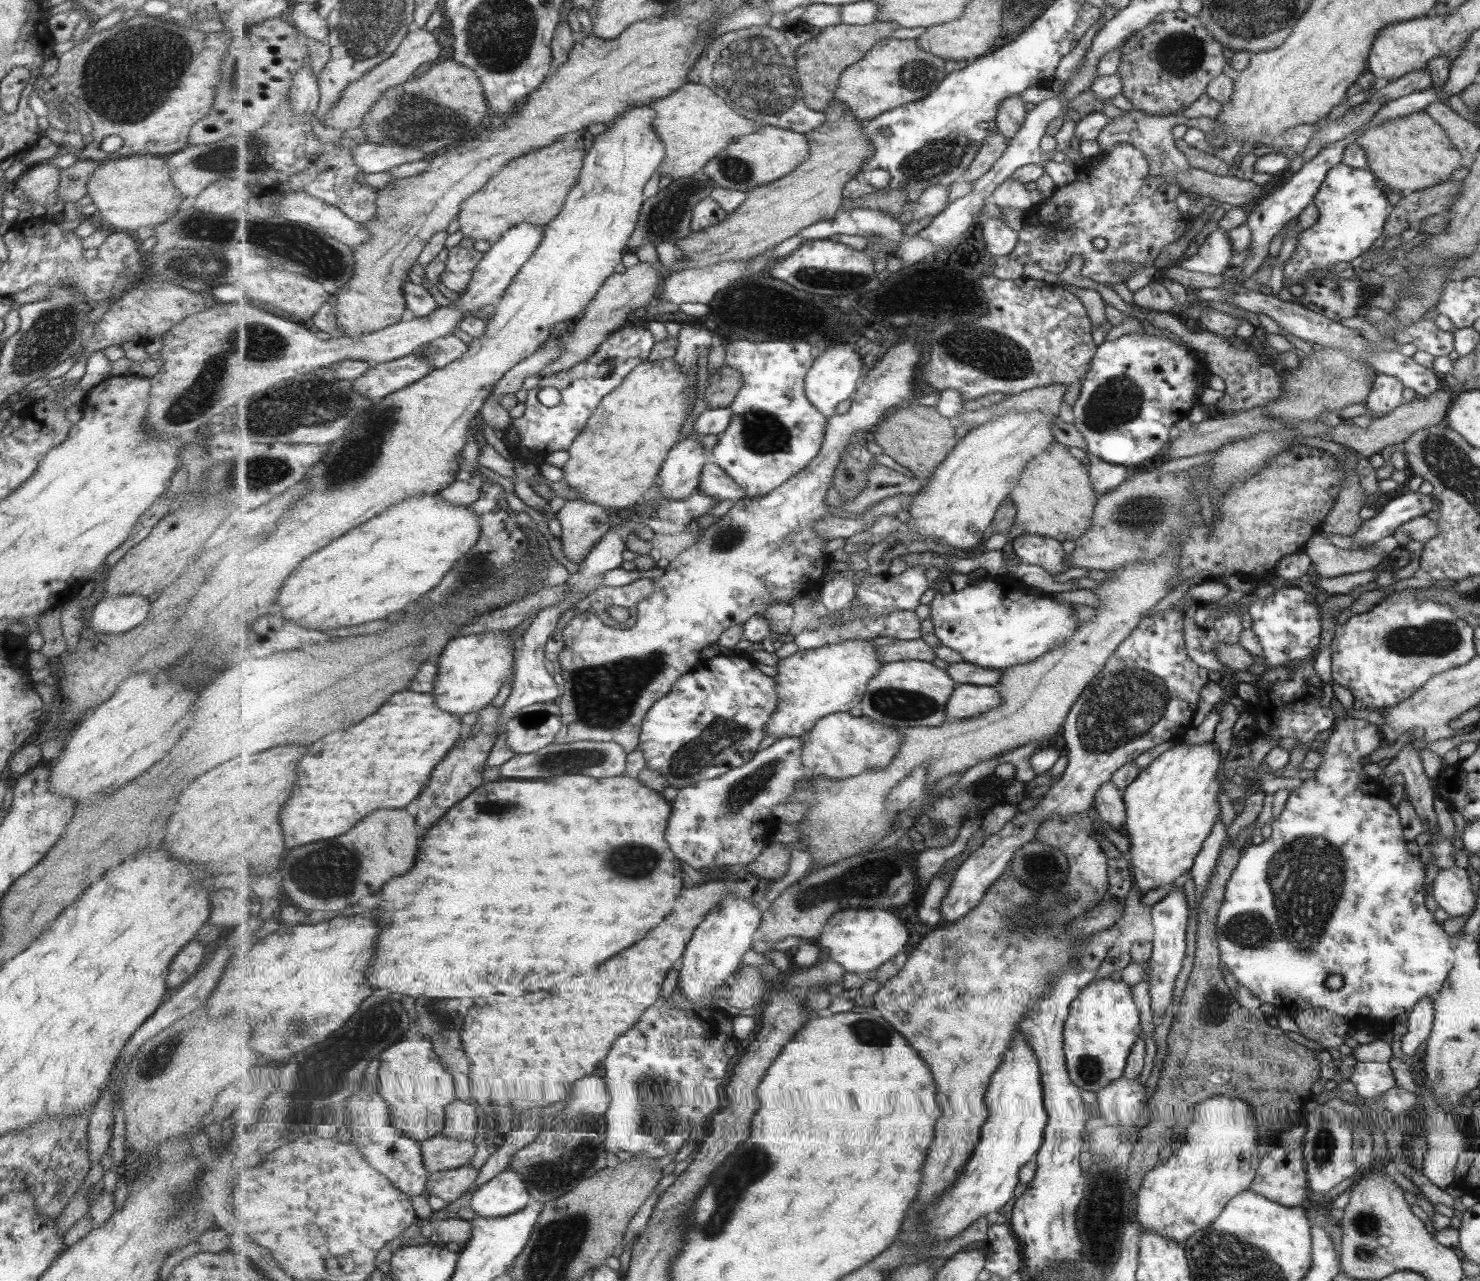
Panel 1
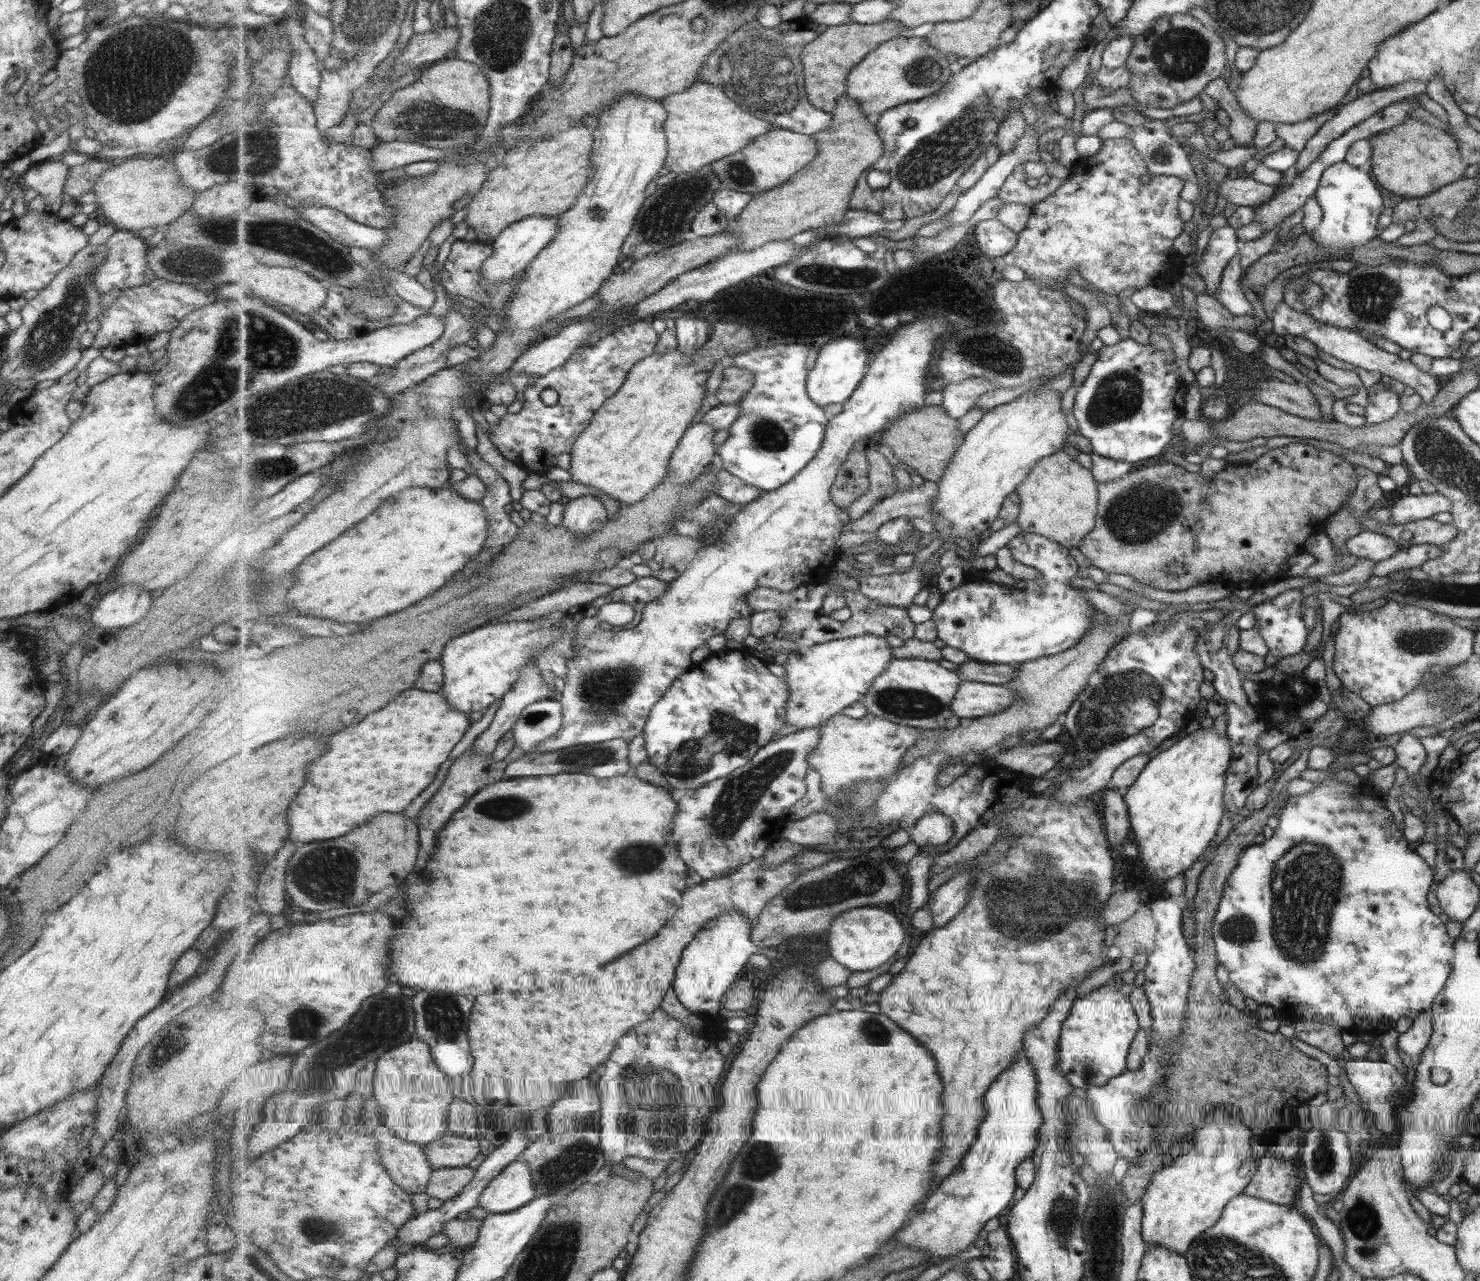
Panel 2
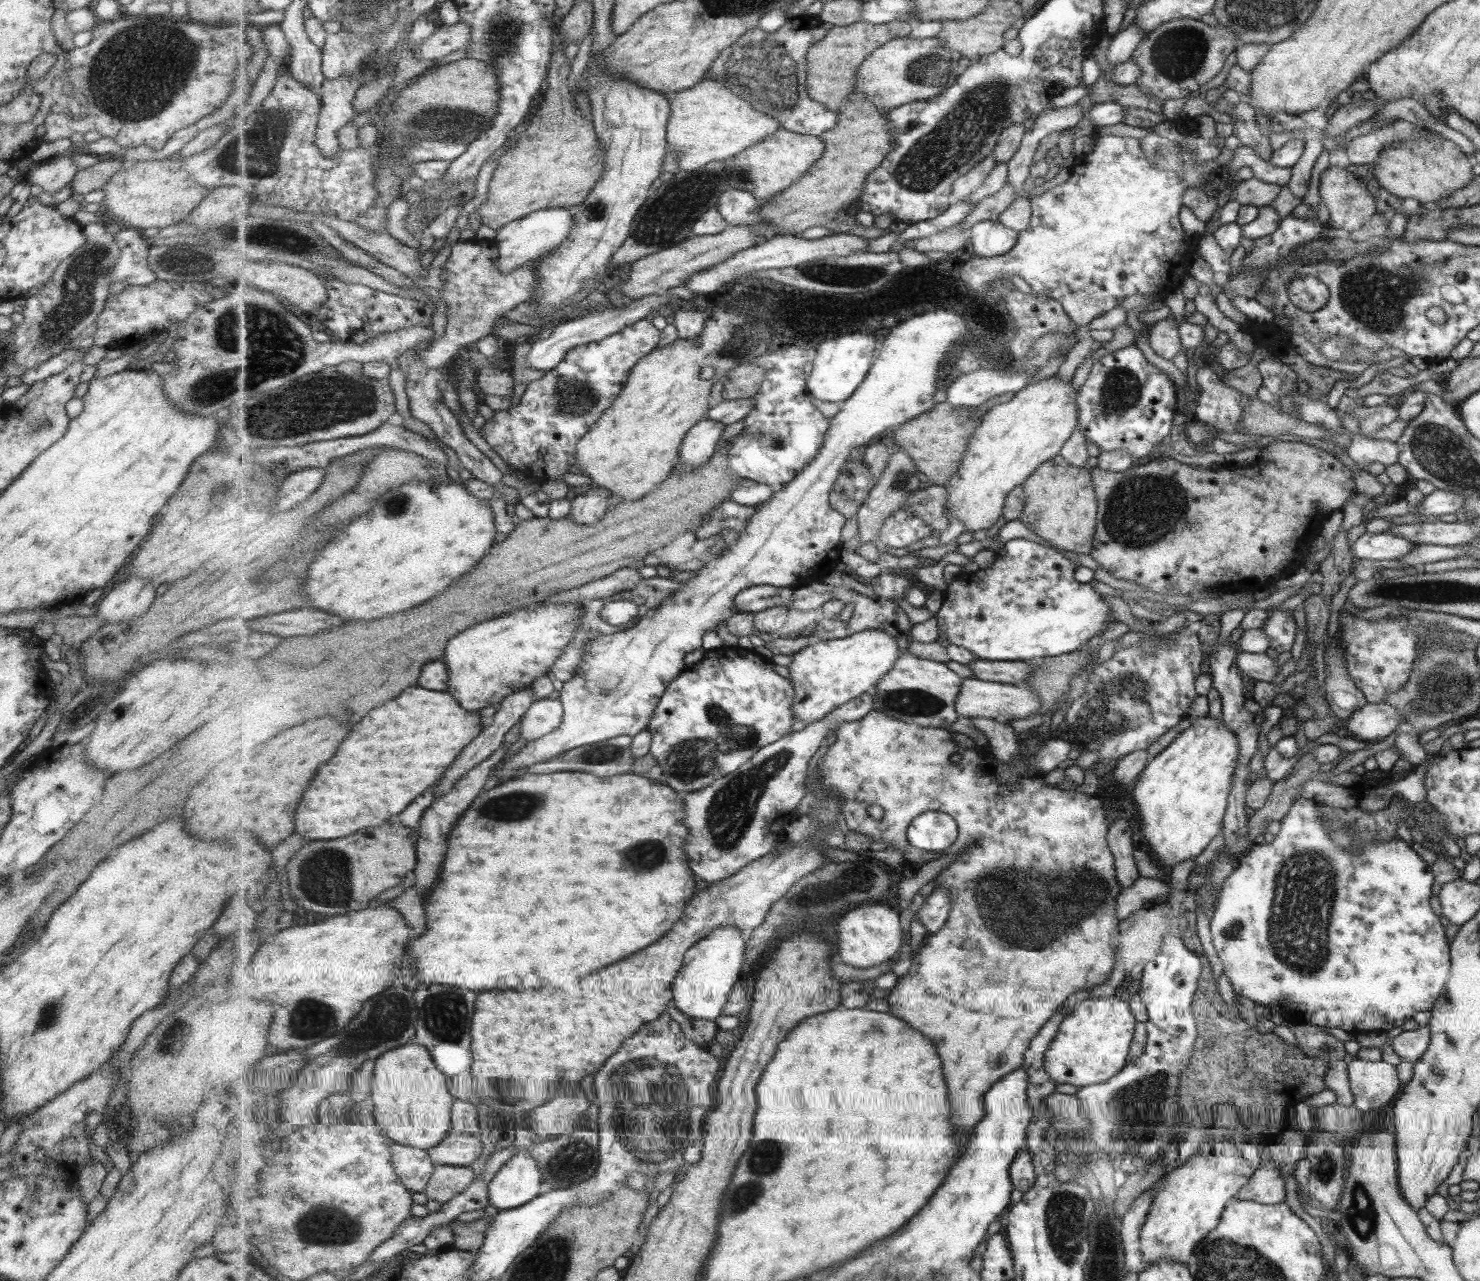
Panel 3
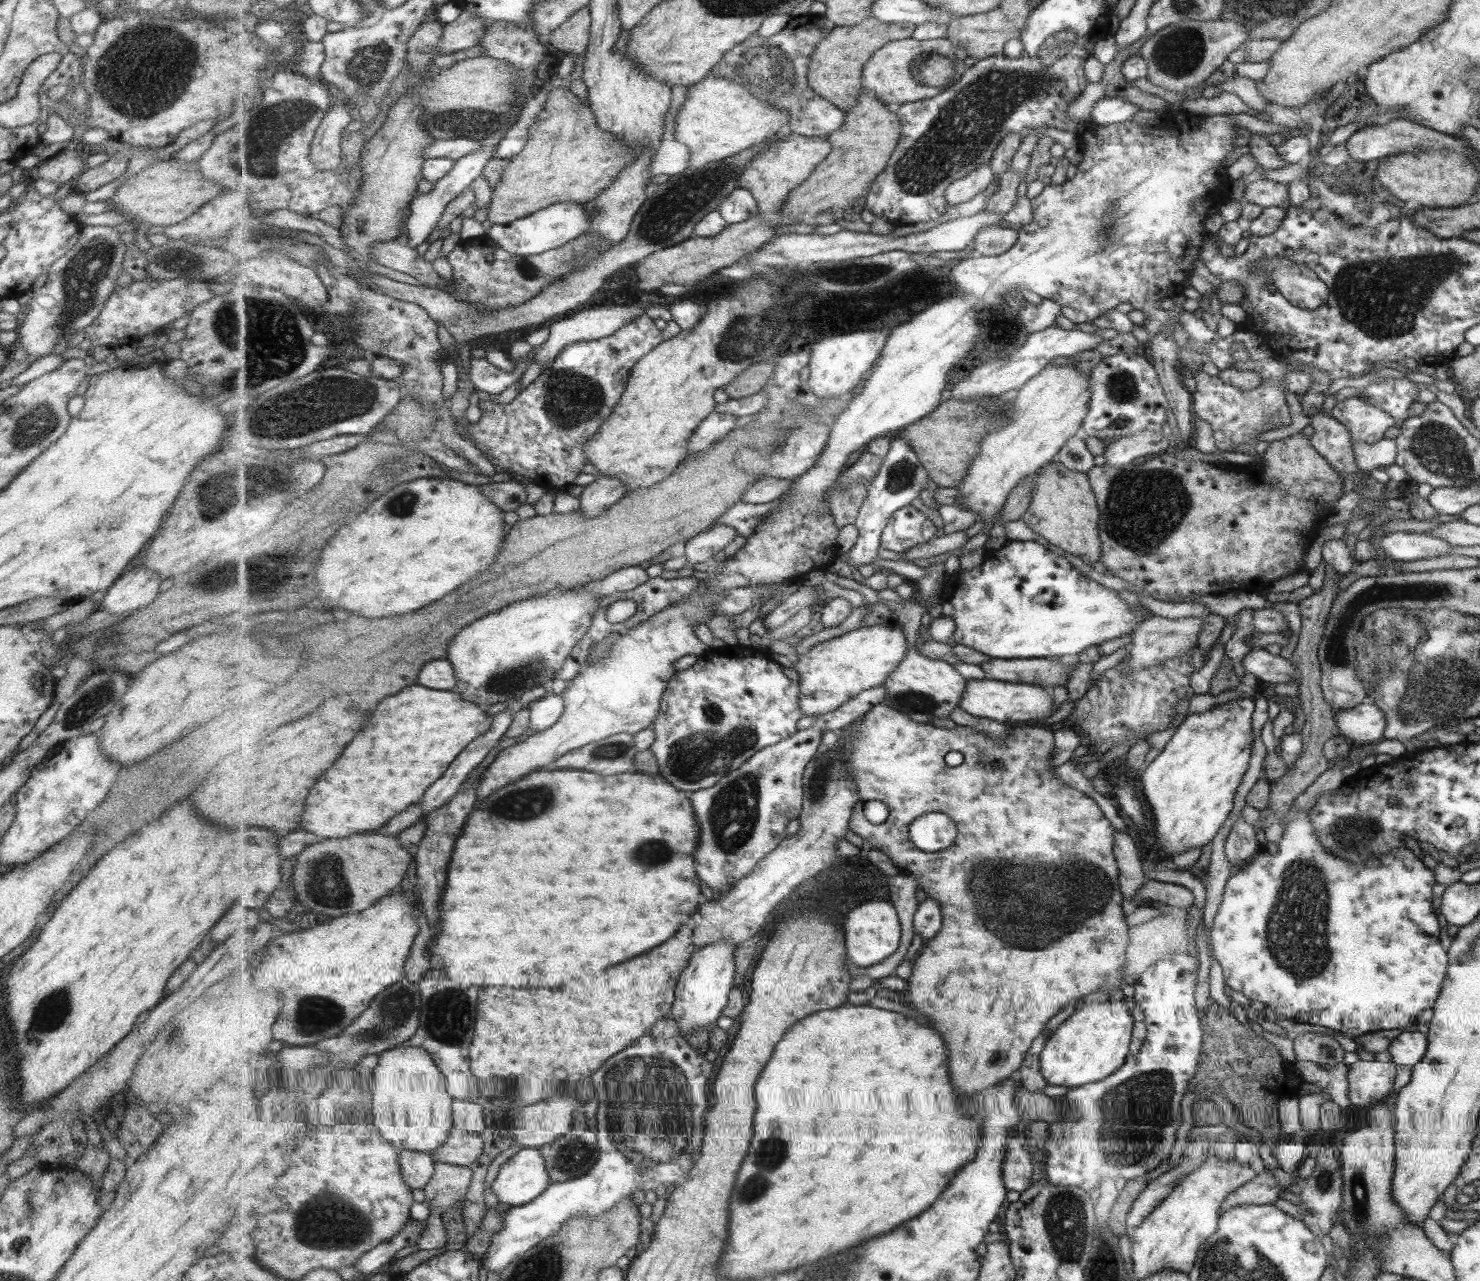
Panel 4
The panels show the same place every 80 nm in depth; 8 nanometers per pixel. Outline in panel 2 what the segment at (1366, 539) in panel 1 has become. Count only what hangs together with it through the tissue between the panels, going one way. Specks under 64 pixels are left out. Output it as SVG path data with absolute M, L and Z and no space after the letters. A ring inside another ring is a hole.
M1441 493L1421 495L1405 495L1395 501L1391 507L1391 524L1403 524L1416 520L1431 518L1433 514L1447 512L1450 509L1450 500Z

